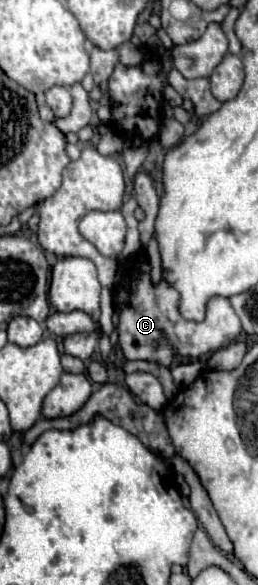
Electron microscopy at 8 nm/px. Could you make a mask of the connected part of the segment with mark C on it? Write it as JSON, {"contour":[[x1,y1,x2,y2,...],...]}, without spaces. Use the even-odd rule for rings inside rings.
{"contour":[[137,253,119,263,119,281,113,289,113,309,119,315,117,333,119,347,125,359,135,361,153,361,163,367,169,367,175,361,175,355,197,359,209,351,217,351,241,333,239,317,231,307,227,297,211,297,207,301,207,313,203,321,187,321,179,313,179,293,165,279,159,283,151,281,151,265,145,253],[133,265,137,265,133,269]]}

